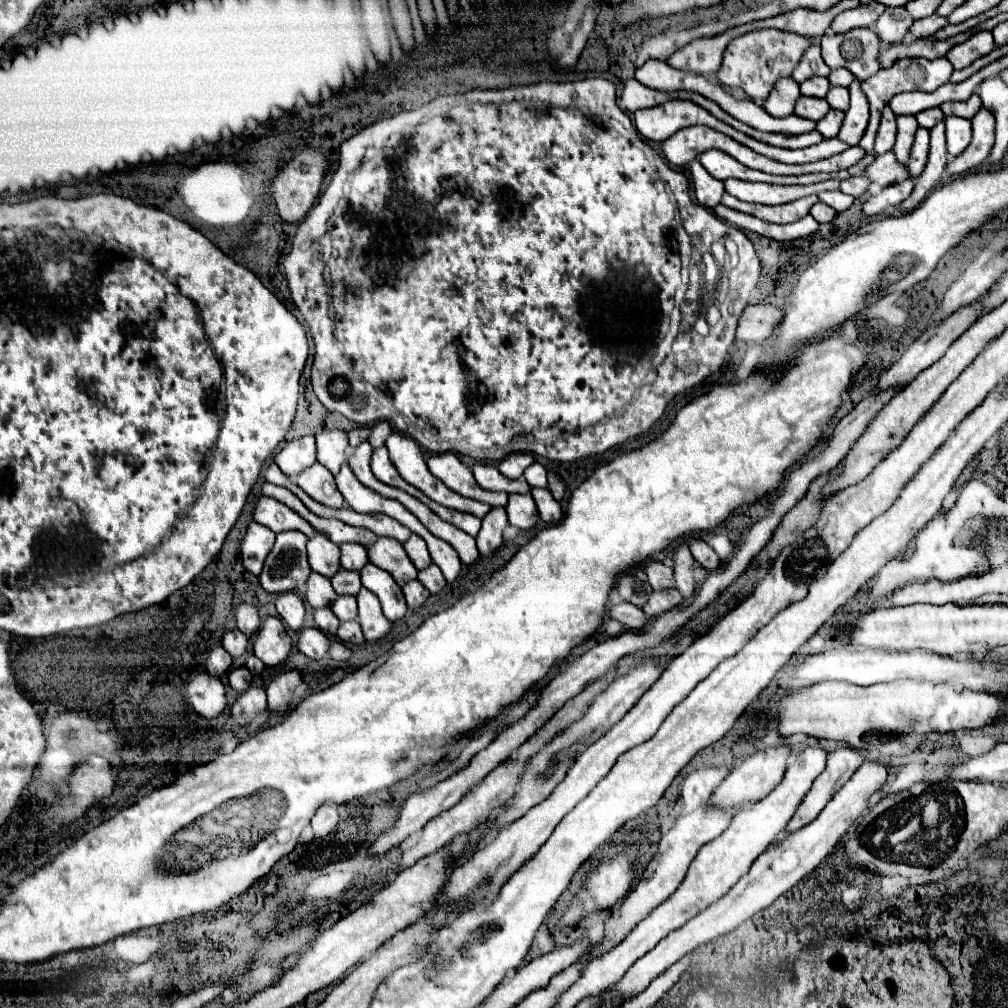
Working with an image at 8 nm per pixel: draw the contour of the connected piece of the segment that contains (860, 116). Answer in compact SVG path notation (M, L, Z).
M853 80L849 92L851 92L851 106L845 112L845 120L839 132L839 140L843 140L849 146L857 146L865 128L867 128L867 120L869 120L869 104L863 96L863 92L859 90L859 80Z

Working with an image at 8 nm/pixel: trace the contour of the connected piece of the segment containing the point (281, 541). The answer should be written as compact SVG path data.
M297 530L277 534L277 542L269 552L259 582L269 594L299 590L307 582L311 568L307 562L307 536Z

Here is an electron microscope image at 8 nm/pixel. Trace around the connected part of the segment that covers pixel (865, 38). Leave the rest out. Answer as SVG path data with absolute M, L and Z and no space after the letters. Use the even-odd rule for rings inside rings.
M855 28L845 34L825 34L821 38L821 52L823 52L825 64L833 70L847 68L859 80L867 80L881 68L879 50L881 50L881 40L871 28Z

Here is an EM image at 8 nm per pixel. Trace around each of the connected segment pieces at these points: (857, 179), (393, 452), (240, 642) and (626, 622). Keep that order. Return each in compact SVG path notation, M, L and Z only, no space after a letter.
M853 176L853 178L847 178L841 182L841 192L861 198L867 192L867 186L869 186L869 180L865 180L863 176Z
M393 432L393 434L387 438L387 444L385 444L385 446L387 446L387 450L389 450L389 458L391 458L391 462L395 464L395 468L399 470L401 478L403 478L407 484L419 488L425 496L429 496L429 498L435 500L437 504L447 506L447 508L453 508L453 510L459 510L459 512L473 514L473 516L477 516L477 518L483 518L483 516L491 510L489 504L483 504L483 502L465 498L465 496L453 492L453 490L449 490L441 480L437 480L437 478L429 472L429 468L427 468L427 464L425 464L425 458L423 458L423 454L421 454L421 450L419 450L419 444L417 444L413 438L403 436L403 434L399 434L399 432Z
M231 630L231 632L227 632L225 636L223 636L223 648L231 654L231 658L241 658L245 652L247 652L247 644L249 644L249 640L247 640L247 636L245 634L241 634L239 630Z
M621 602L617 606L613 606L609 610L609 616L619 620L625 628L629 630L637 630L637 628L645 628L645 624L649 624L649 618L645 616L645 612L629 602Z

